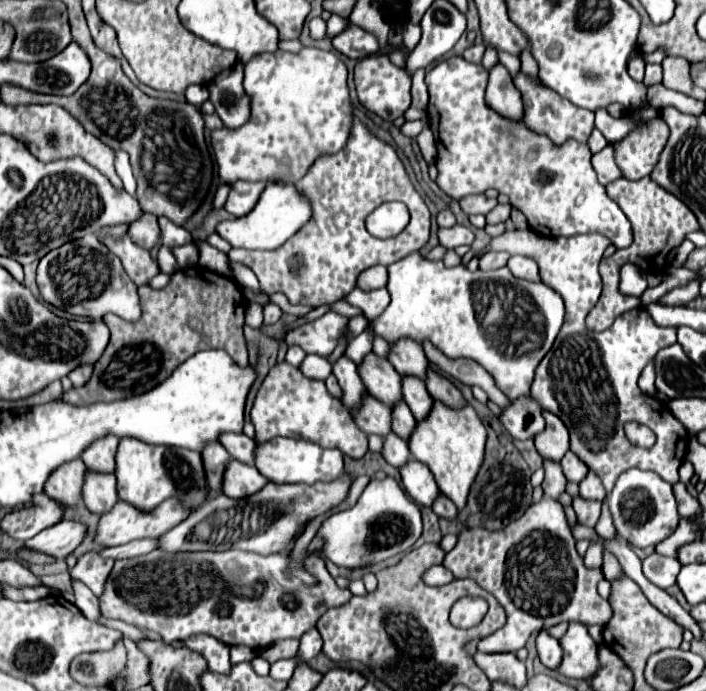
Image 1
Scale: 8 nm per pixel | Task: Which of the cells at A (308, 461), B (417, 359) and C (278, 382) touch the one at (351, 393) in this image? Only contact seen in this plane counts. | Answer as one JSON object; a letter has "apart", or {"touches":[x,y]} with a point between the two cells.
{"A":"apart","B":"apart","C":{"touches":[346,407]}}

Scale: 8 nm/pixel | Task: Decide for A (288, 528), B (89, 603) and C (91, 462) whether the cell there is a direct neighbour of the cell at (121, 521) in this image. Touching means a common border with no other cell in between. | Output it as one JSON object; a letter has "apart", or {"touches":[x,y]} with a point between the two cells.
{"A":{"touches":[176,525]},"B":"apart","C":"apart"}

